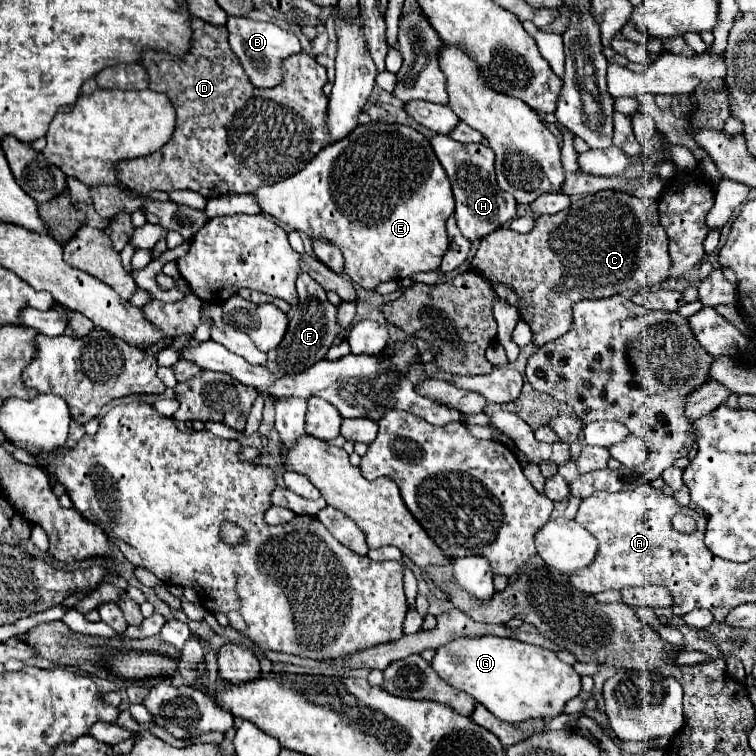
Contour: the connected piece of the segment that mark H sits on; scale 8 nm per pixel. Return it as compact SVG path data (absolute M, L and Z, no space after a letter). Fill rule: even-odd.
M444 134L434 136L430 144L450 178L456 200L458 228L470 242L492 234L496 228L516 218L516 200L508 192L498 188L494 174L494 152L486 144L462 144Z

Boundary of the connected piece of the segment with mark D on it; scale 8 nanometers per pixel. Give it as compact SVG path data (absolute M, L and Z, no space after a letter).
M194 18L192 20L192 48L186 56L178 58L178 56L172 56L168 52L150 52L146 50L142 54L142 66L146 68L148 72L148 80L150 80L150 88L154 92L162 92L170 98L170 102L174 104L176 108L176 114L178 114L178 120L176 120L176 132L172 136L172 140L160 148L158 152L146 156L146 158L136 158L136 160L126 160L126 162L120 162L118 164L118 178L122 184L126 184L130 190L138 192L138 194L148 194L148 192L154 192L154 190L162 190L162 192L174 192L174 190L194 190L198 194L202 194L206 200L210 198L216 198L216 196L232 196L232 194L252 194L256 188L260 186L266 186L266 184L276 184L276 182L282 182L282 178L290 178L294 176L298 170L302 170L324 146L326 146L326 108L328 108L328 98L324 96L322 88L324 84L328 82L326 80L326 70L308 54L300 52L300 54L294 54L290 56L288 60L284 60L284 82L276 88L270 88L270 90L262 90L262 88L254 88L246 76L246 72L242 70L236 54L230 50L228 46L228 32L226 32L226 26L214 26L214 24L208 24L204 20L198 20Z

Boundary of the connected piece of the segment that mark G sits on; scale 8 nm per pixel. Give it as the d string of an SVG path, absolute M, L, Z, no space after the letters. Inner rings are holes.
M454 638L450 644L436 650L432 668L446 684L470 694L504 722L554 718L562 714L566 702L576 698L582 690L580 676L570 664L560 662L552 650L518 642L514 638Z

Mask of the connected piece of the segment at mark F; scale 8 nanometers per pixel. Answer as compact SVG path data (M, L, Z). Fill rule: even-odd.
M304 272L298 276L296 288L298 288L300 304L296 306L296 312L290 318L286 336L282 338L282 344L278 344L278 348L276 348L276 352L278 352L276 364L288 376L296 376L298 372L304 372L308 366L314 366L316 362L320 362L322 358L326 358L328 348L332 346L334 338L340 332L338 312L336 312L338 308L328 302L324 288L314 278L310 278Z

